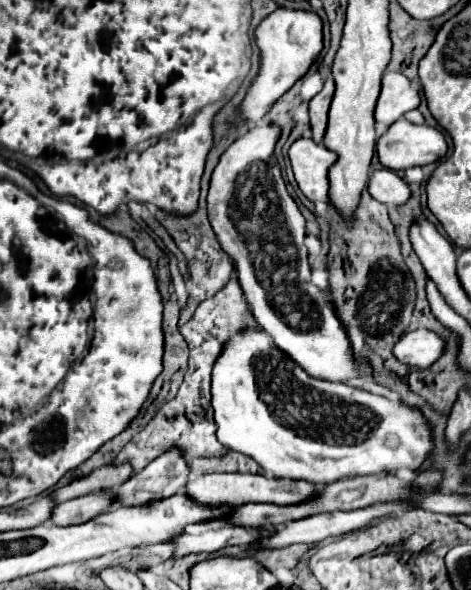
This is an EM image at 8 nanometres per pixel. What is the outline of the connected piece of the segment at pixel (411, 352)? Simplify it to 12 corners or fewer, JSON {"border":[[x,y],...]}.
{"border":[[426,328],[406,332],[392,354],[402,364],[428,368],[444,340]]}

